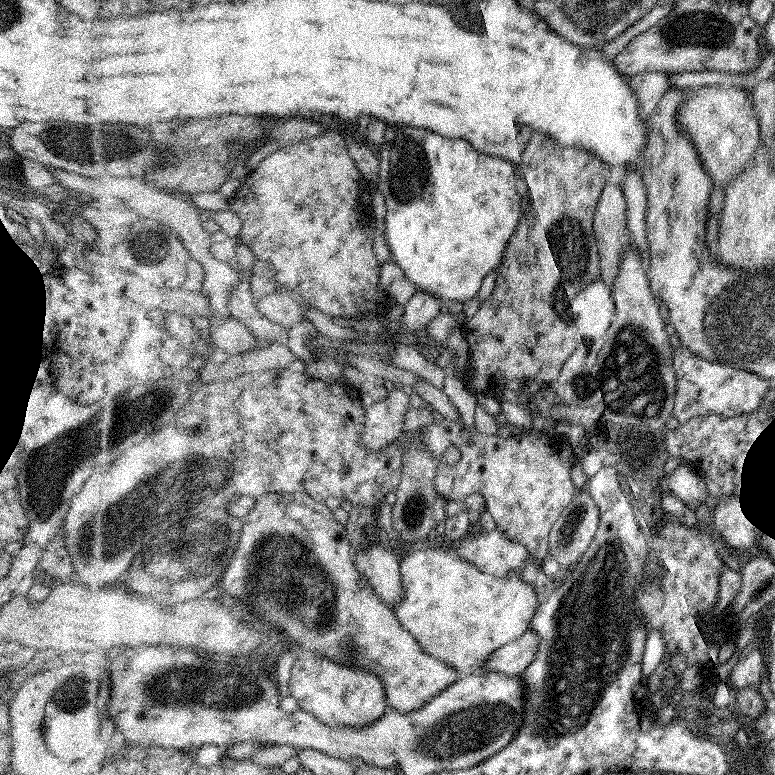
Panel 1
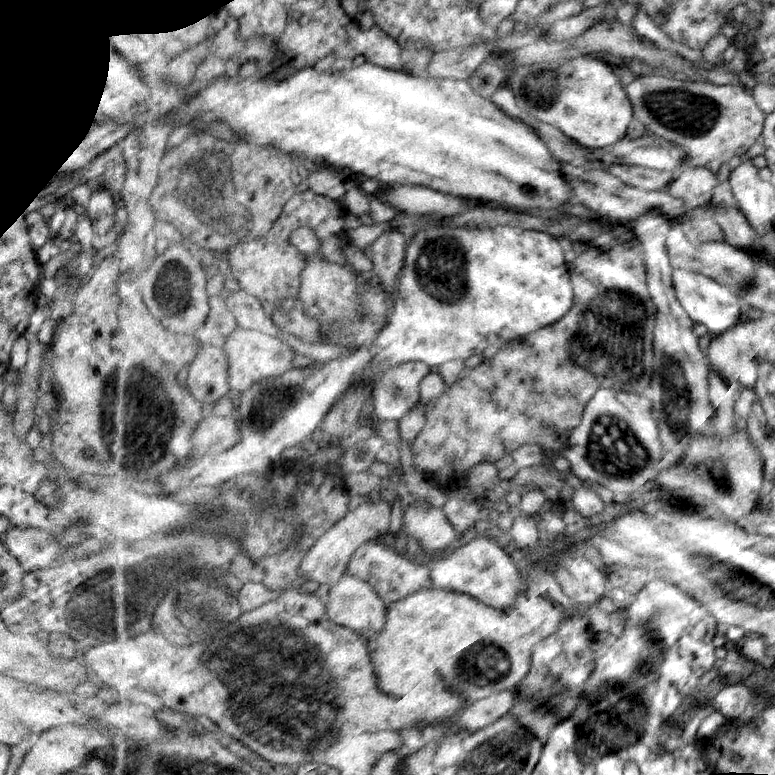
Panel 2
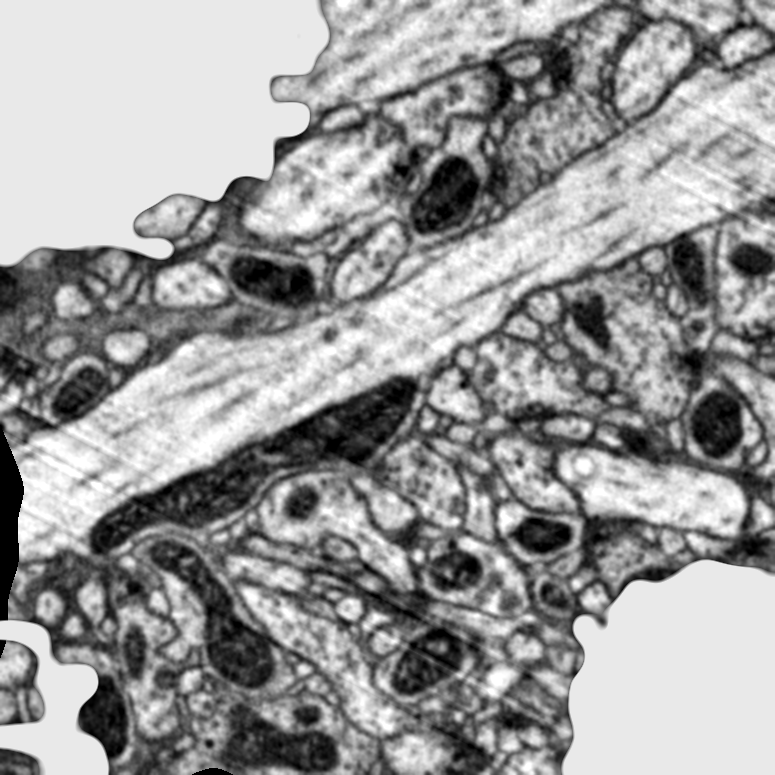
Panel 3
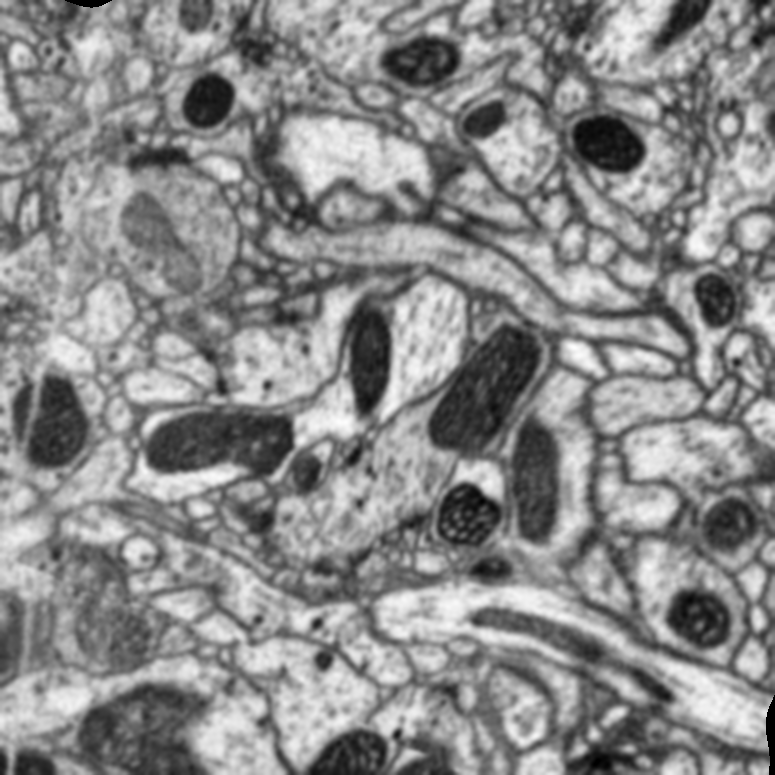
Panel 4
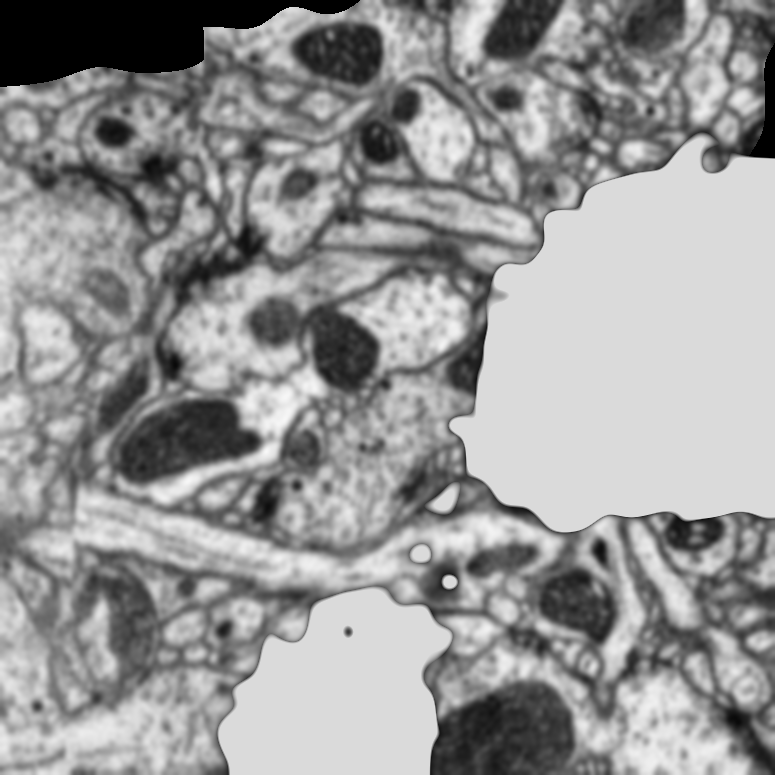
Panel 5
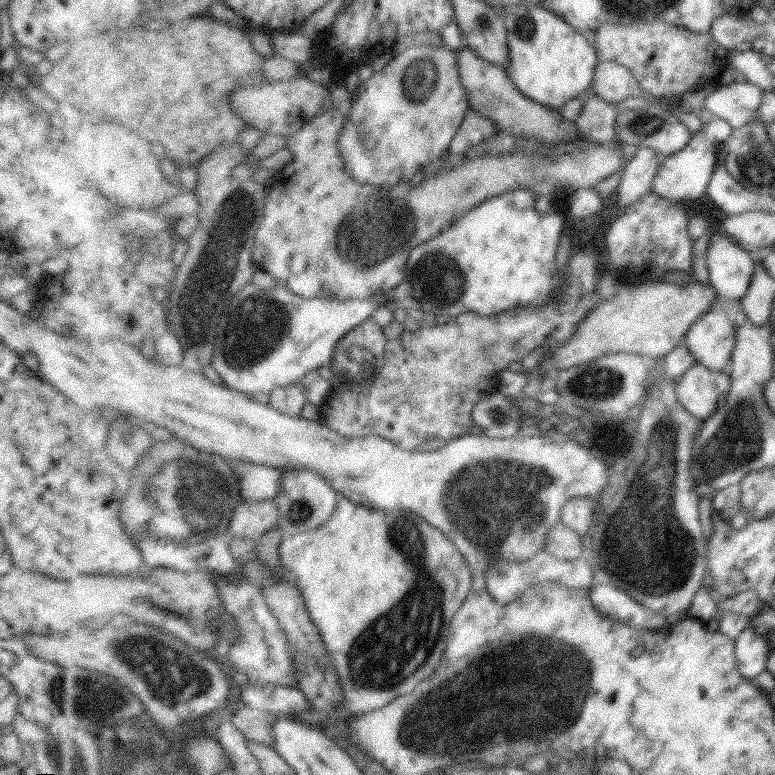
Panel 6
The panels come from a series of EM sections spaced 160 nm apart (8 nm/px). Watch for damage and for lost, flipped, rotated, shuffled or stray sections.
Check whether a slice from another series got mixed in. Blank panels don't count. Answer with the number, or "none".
3

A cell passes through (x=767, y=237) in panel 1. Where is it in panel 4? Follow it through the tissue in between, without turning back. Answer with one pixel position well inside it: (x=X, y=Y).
(x=633, y=400)

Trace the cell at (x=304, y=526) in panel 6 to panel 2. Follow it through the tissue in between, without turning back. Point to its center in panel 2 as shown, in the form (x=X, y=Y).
(x=350, y=600)

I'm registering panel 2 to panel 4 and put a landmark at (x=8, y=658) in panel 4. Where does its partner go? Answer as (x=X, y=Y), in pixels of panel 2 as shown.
(x=105, y=617)

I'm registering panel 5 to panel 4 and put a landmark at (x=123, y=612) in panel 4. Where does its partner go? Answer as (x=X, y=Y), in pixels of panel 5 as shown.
(x=114, y=634)

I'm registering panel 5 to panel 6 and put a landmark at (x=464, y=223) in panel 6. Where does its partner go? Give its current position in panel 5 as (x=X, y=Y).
(x=369, y=301)

